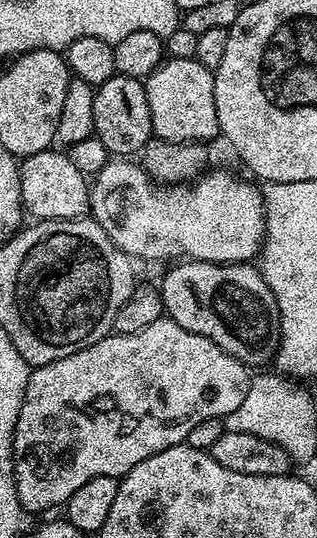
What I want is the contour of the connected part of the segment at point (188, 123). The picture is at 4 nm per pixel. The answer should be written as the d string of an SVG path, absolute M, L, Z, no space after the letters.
M164 58L159 68L147 76L143 88L149 97L149 117L154 138L178 143L211 141L220 134L215 104L215 76L195 59Z

